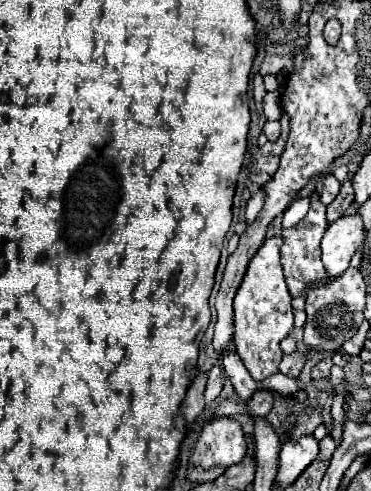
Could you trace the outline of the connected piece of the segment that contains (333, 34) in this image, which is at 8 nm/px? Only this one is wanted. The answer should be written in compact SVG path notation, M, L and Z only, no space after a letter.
M330 19L324 27L324 39L328 45L336 45L340 39L340 21L338 19Z

